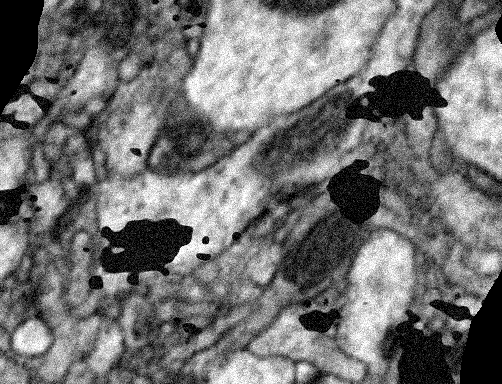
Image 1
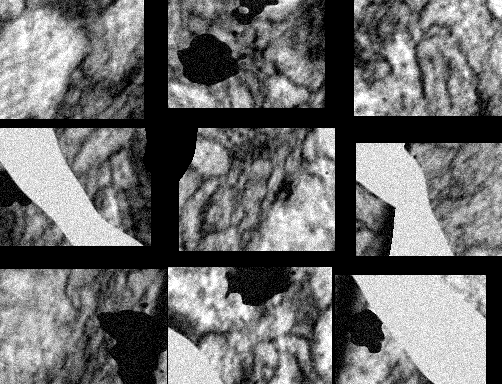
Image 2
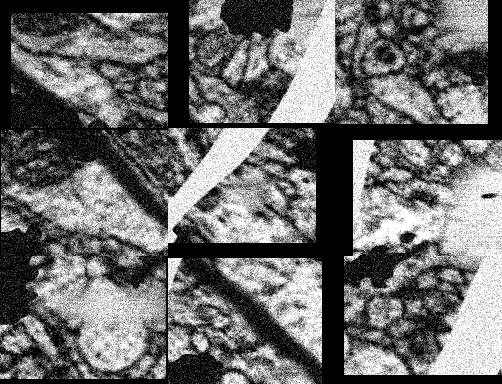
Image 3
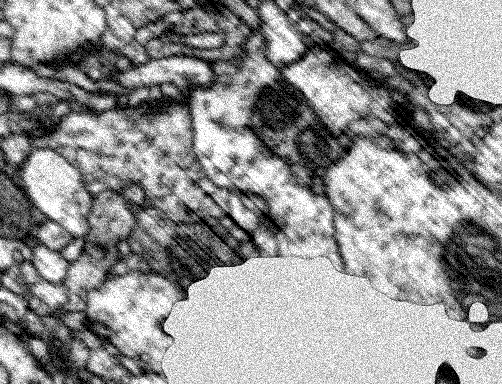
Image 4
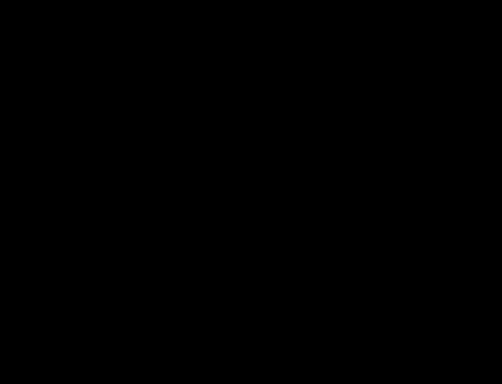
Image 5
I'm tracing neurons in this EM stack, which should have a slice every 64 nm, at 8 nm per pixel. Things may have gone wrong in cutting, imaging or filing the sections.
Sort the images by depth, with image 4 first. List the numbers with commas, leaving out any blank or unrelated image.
4, 2, 1, 3

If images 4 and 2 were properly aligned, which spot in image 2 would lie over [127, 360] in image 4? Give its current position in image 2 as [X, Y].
[258, 217]

